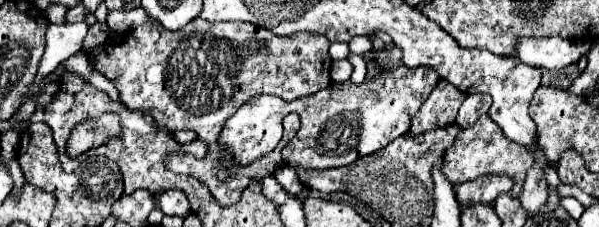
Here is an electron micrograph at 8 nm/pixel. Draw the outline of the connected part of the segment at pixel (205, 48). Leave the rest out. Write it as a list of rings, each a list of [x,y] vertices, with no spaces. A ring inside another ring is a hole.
[[[196,17],[178,31],[152,27],[138,27],[134,31],[128,31],[122,45],[106,41],[102,47],[98,47],[90,55],[90,63],[94,65],[94,69],[116,83],[124,107],[152,115],[156,127],[162,127],[168,133],[192,129],[198,139],[208,145],[208,153],[202,159],[194,159],[190,155],[174,157],[176,169],[172,171],[180,175],[194,175],[210,187],[210,193],[222,205],[232,205],[240,199],[242,191],[252,181],[262,181],[268,173],[274,173],[282,165],[280,151],[296,135],[300,117],[294,113],[286,115],[284,137],[278,147],[266,157],[260,157],[256,163],[238,169],[238,173],[232,175],[232,179],[226,183],[216,177],[218,153],[214,155],[214,137],[218,137],[224,123],[238,111],[242,103],[248,101],[248,97],[264,93],[294,101],[328,87],[332,83],[332,59],[328,55],[328,47],[330,41],[318,33],[278,37],[272,31],[256,27],[252,23],[208,23]],[[224,39],[228,39],[226,49]]]

